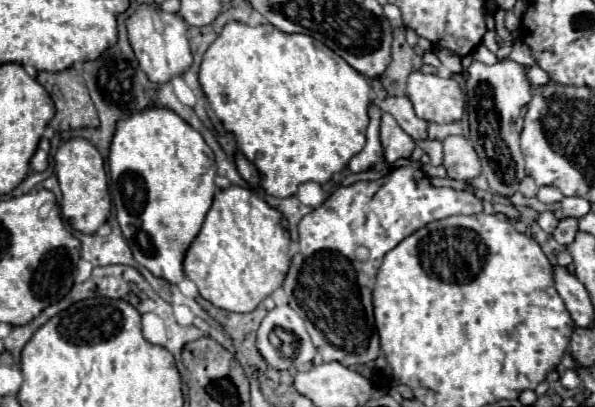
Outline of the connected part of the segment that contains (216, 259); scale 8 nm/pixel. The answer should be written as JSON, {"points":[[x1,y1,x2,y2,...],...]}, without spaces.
{"points":[[236,185,216,193,214,203,204,219,204,225,198,237,192,241,184,259,184,273,188,279,196,283,200,295,212,305,224,311,234,311,234,313,254,311,260,305,260,301,270,297,282,285,288,273,288,267,290,267,288,221,278,209,270,207,252,189,236,187]]}

